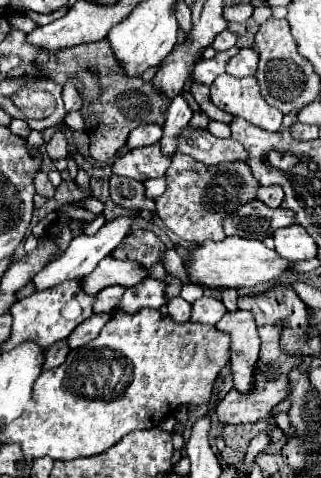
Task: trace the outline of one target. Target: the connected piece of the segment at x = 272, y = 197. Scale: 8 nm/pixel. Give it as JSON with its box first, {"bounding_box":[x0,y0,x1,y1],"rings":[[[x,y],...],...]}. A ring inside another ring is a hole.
{"bounding_box":[256,186,284,208],"rings":[[[270,186],[270,188],[258,188],[258,196],[256,196],[260,202],[264,202],[266,206],[270,208],[278,208],[282,204],[282,198],[284,198],[284,192],[282,188],[278,186]]]}

